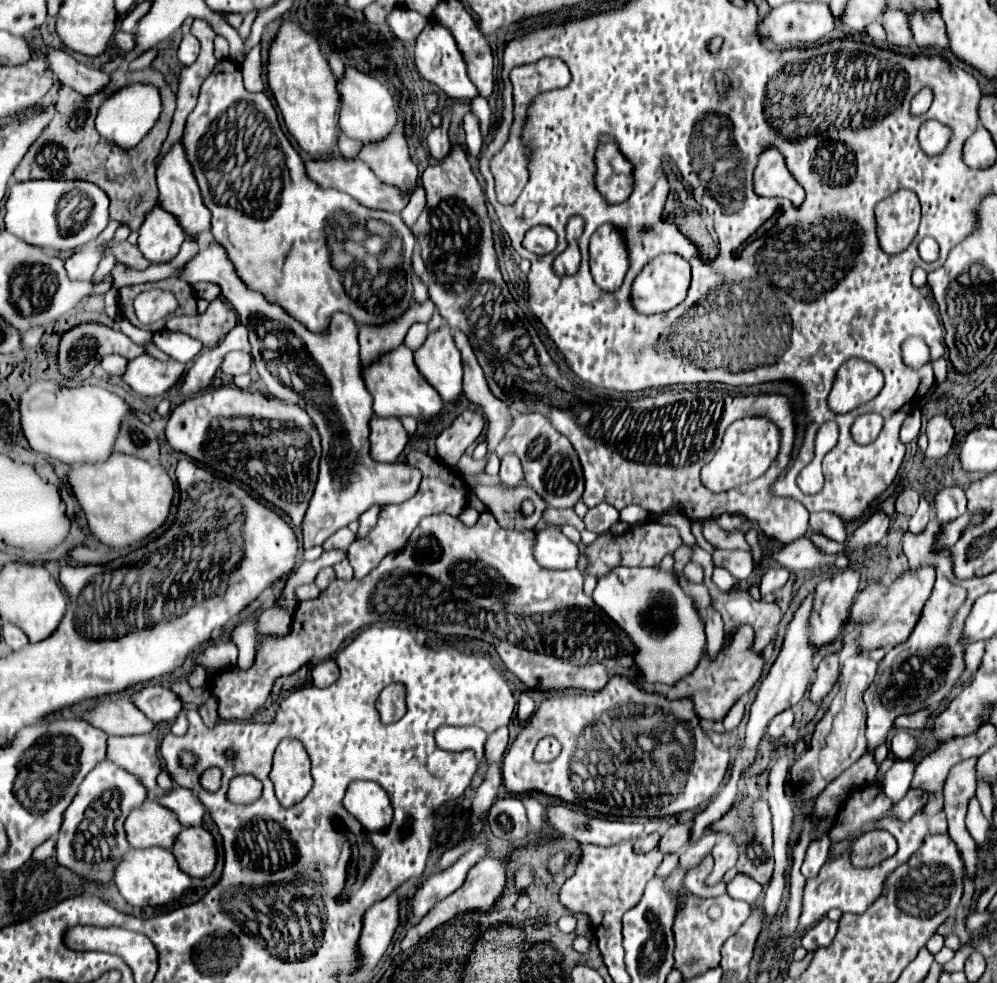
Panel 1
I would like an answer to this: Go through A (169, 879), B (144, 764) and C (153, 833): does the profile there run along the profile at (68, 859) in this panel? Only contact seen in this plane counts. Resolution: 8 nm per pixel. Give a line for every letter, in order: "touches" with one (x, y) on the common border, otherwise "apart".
A: touches (118, 864)
B: touches (130, 773)
C: touches (126, 818)

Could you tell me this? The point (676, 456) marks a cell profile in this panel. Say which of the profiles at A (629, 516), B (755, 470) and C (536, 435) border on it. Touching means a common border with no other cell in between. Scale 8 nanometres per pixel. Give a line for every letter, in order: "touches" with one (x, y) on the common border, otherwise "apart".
A: touches (640, 507)
B: touches (720, 446)
C: touches (562, 435)

